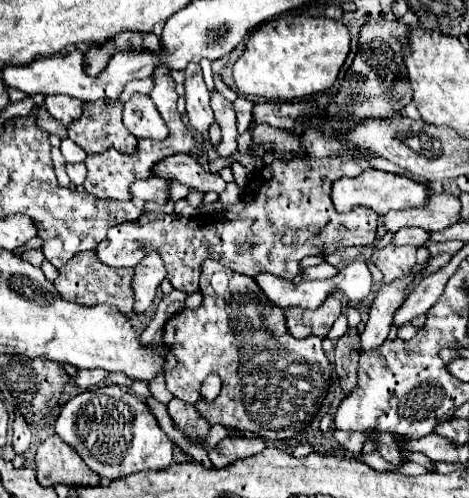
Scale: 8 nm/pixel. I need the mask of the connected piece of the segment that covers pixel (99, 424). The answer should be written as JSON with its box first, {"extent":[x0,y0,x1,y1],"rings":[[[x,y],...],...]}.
{"extent":[56,384,172,480],"rings":[[[114,384],[86,390],[68,400],[56,420],[56,434],[78,452],[78,456],[86,462],[92,472],[96,472],[104,480],[124,478],[142,470],[166,470],[172,464],[172,442],[158,426],[146,402],[142,402],[130,390],[124,390]]]}

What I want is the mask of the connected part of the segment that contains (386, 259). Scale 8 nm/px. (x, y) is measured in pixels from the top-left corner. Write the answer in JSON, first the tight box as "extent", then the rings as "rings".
{"extent":[372,244,416,284],"rings":[[[388,244],[384,248],[376,248],[372,252],[372,262],[384,274],[384,282],[388,284],[412,270],[412,264],[416,264],[416,246]]]}

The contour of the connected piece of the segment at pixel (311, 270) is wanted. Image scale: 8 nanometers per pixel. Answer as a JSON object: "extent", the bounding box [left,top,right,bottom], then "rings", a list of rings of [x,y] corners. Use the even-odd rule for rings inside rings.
{"extent":[302,262,337,280],"rings":[[[327,262],[305,268],[302,280],[322,280],[334,276],[337,269]]]}

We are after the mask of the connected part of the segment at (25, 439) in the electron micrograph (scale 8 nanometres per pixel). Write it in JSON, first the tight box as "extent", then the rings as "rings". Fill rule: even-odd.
{"extent":[12,418,32,454],"rings":[[[16,418],[12,424],[12,448],[16,454],[24,454],[30,446],[32,434],[30,434],[30,426],[24,422],[24,418]]]}

